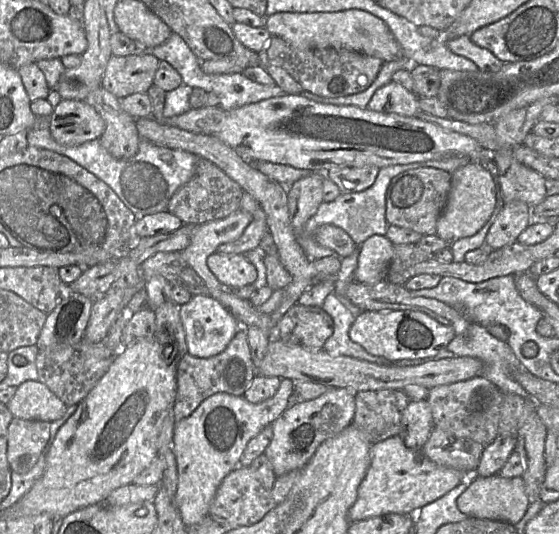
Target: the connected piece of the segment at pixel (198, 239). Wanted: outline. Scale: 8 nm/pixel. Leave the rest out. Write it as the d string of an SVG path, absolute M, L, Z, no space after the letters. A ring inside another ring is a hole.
M239 209L225 218L194 225L190 243L182 255L210 293L222 290L223 286L207 266L207 258L216 253L219 245L240 238L253 220L249 212Z

